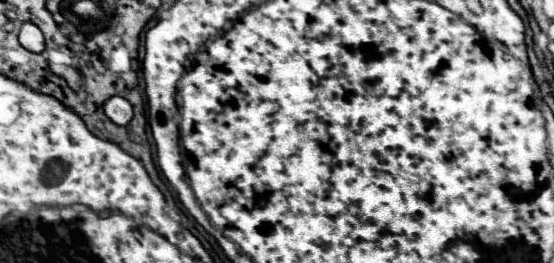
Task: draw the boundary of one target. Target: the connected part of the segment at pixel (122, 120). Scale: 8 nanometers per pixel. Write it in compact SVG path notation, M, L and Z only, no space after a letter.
M114 96L110 98L106 104L104 104L104 112L106 116L118 124L118 126L126 126L130 120L132 120L132 106L130 102L126 102L124 98L120 96Z

